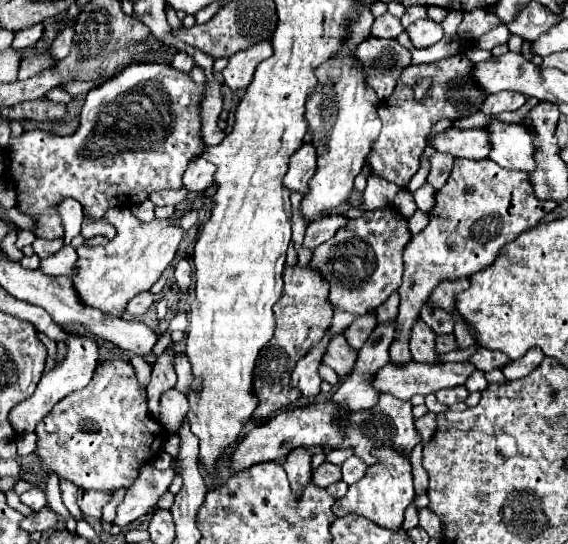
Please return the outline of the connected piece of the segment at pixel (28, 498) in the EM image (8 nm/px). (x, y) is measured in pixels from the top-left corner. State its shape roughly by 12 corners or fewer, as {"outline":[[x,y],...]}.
{"outline":[[40,488],[20,494],[22,504],[36,512],[46,506],[46,494]]}

